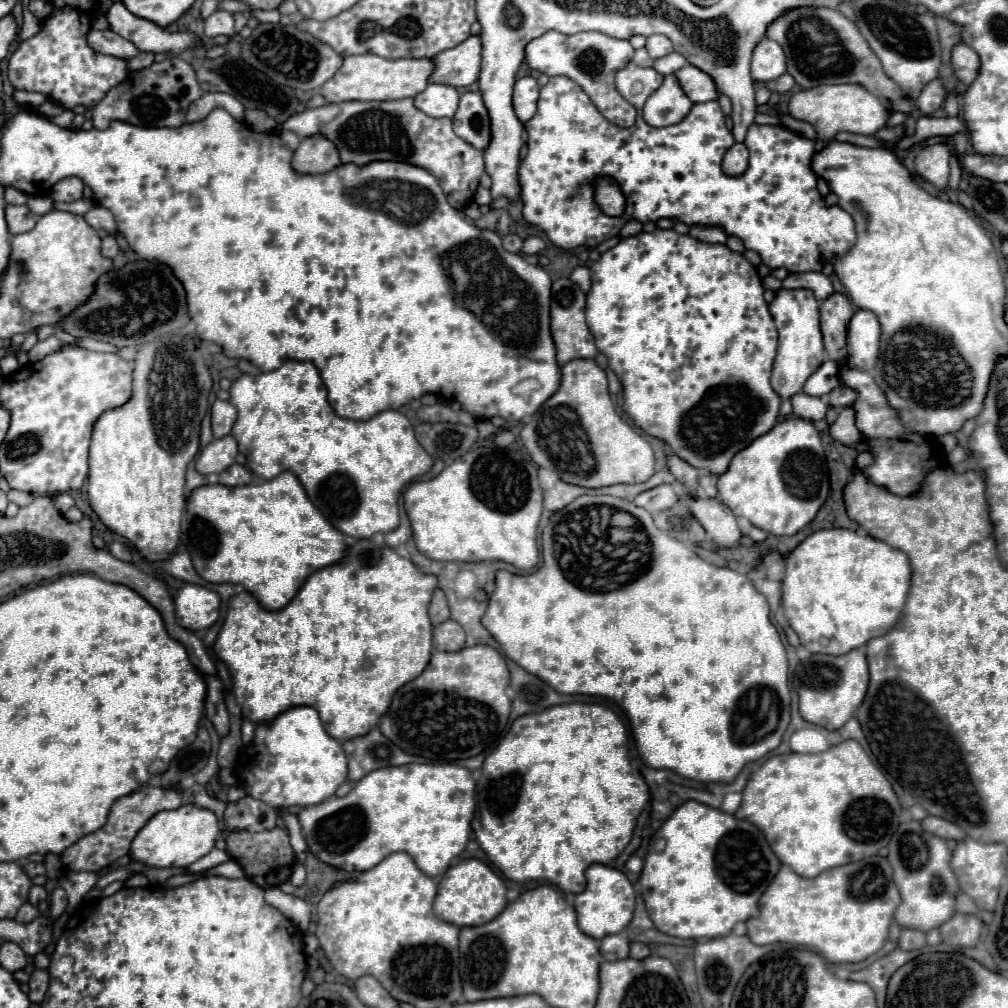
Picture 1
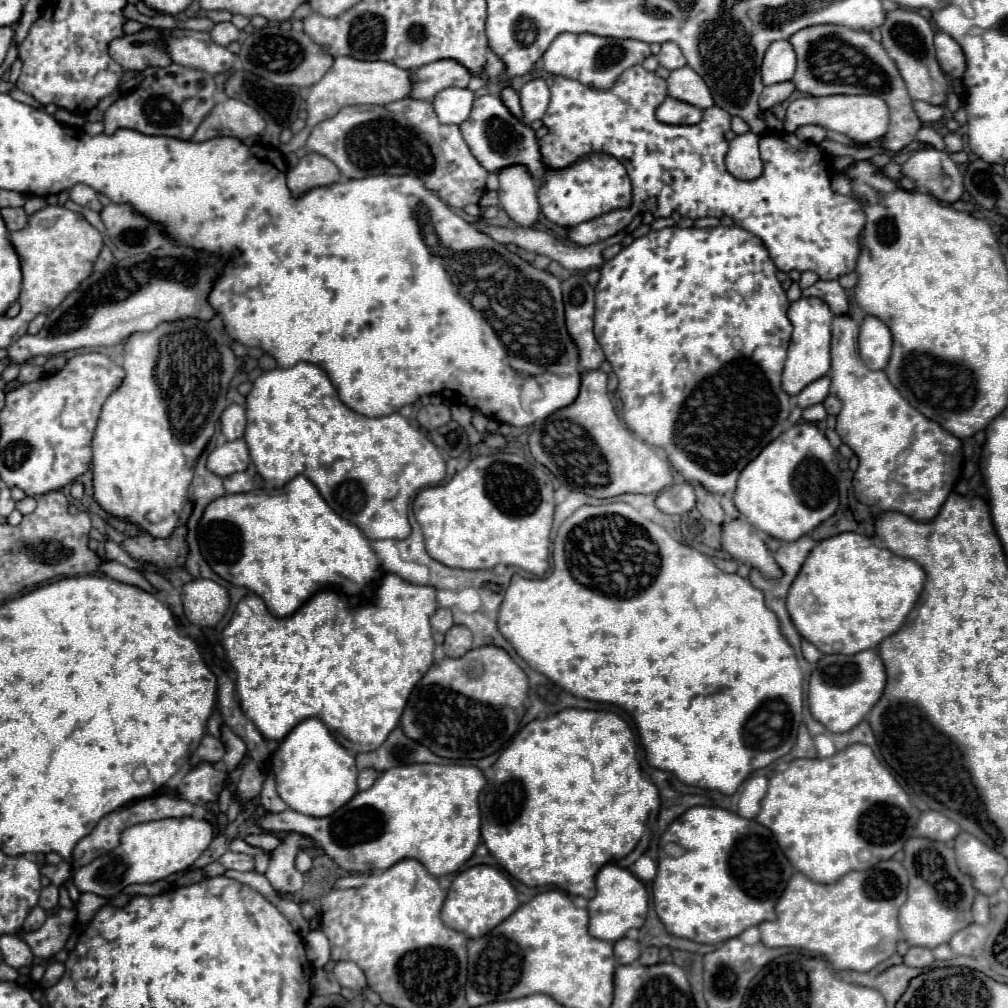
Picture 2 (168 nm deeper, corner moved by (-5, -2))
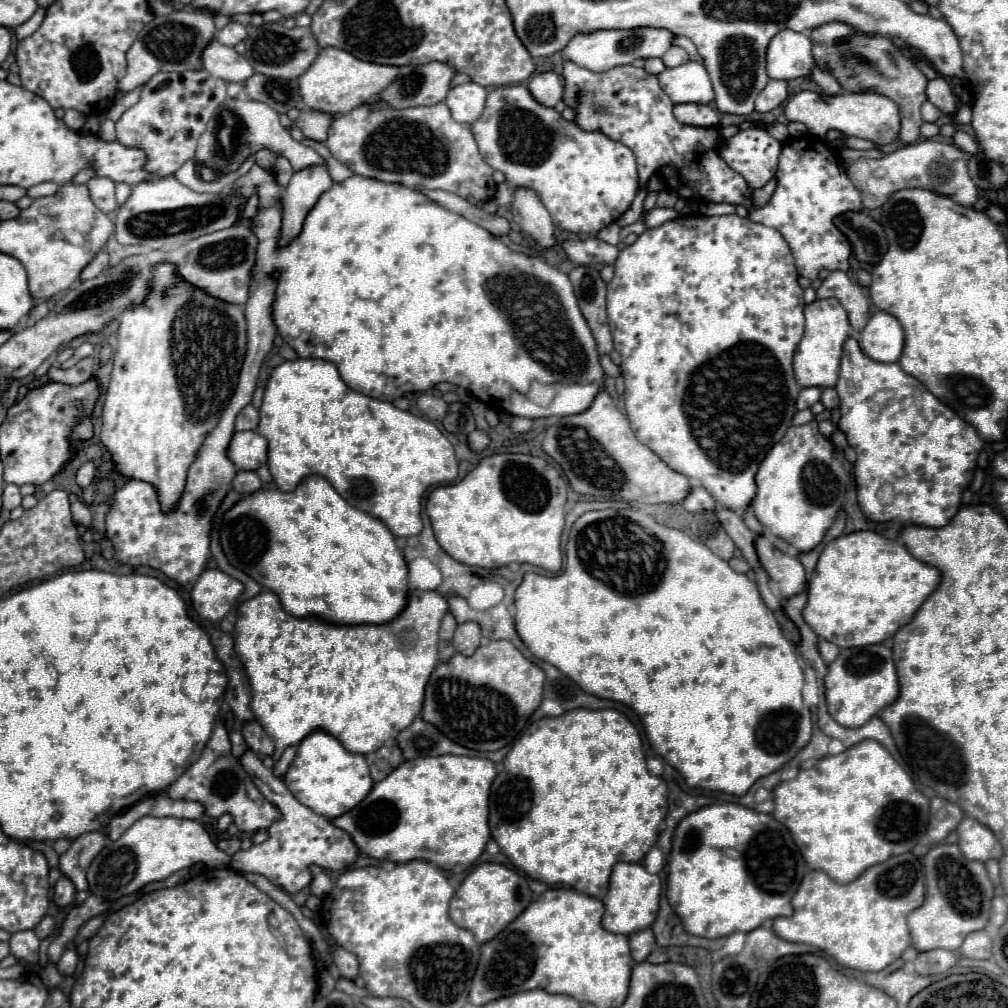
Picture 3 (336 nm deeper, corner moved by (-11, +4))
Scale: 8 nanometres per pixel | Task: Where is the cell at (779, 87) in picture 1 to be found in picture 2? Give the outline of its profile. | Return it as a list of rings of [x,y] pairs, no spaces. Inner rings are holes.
[[[783,81],[783,83],[775,83],[775,85],[769,85],[763,89],[761,93],[761,99],[759,99],[759,107],[765,111],[765,109],[771,109],[773,105],[785,101],[791,97],[791,93],[795,91],[795,85],[791,81]]]

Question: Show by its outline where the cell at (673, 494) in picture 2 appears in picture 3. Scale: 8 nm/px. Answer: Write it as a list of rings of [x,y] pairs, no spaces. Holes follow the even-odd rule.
[[[697,485],[697,487],[691,489],[691,497],[687,497],[687,501],[683,501],[681,507],[687,509],[687,511],[691,511],[691,513],[711,511],[711,509],[717,507],[717,501],[701,485]]]

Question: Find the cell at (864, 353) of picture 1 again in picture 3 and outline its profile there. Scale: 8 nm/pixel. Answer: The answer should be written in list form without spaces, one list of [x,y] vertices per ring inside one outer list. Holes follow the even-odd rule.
[[[877,311],[871,315],[865,329],[859,333],[863,353],[881,363],[899,361],[903,351],[903,327],[889,313]]]

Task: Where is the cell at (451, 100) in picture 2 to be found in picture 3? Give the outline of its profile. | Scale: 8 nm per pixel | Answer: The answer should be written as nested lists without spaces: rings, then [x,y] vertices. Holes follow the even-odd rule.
[[[469,81],[451,89],[445,103],[451,109],[455,121],[475,123],[485,109],[485,97],[487,97],[487,89]]]

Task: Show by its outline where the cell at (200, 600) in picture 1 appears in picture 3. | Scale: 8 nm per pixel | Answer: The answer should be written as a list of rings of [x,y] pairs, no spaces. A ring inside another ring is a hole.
[[[205,569],[191,591],[193,609],[205,621],[221,621],[243,593],[243,583],[219,569]]]

